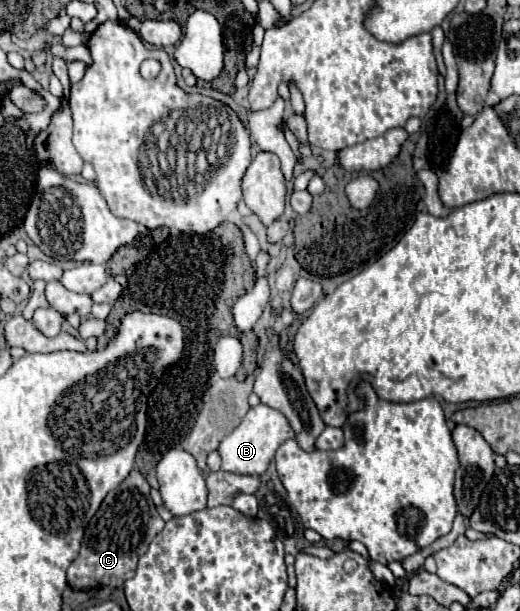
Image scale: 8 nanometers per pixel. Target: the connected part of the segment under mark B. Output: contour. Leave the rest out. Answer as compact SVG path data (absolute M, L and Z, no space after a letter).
M258 403L256 407L250 407L242 423L220 443L218 451L222 455L222 469L232 471L238 475L260 475L266 471L270 461L274 459L274 451L286 441L292 439L294 431L290 423L286 421L284 413L278 409L270 409L264 403Z

